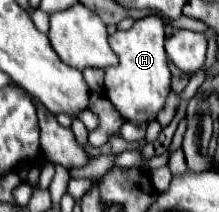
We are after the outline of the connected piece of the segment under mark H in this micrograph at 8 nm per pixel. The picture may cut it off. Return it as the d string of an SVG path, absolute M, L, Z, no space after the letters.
M157 16L141 18L133 24L133 28L117 30L113 36L109 36L109 44L119 58L119 64L105 68L105 96L113 102L125 120L133 124L153 120L171 92L171 72L165 54L163 22Z

